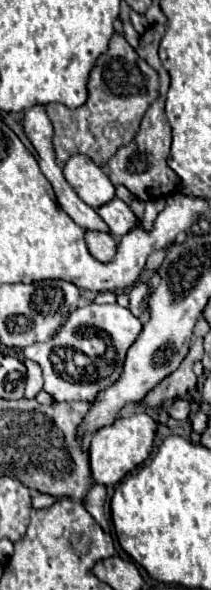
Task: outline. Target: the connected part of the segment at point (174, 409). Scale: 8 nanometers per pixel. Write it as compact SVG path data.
M176 401L172 407L170 407L170 411L168 412L168 415L172 417L172 419L186 419L188 417L188 403L186 401Z

